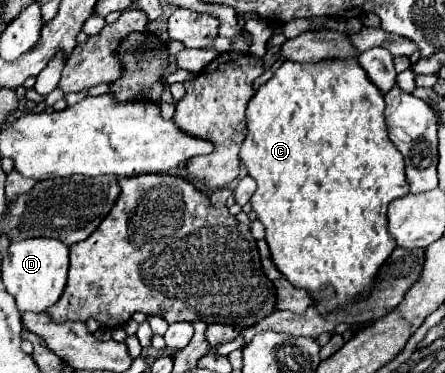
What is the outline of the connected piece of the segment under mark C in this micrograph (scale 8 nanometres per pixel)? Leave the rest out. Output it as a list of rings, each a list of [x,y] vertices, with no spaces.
[[[366,49],[358,61],[352,57],[320,63],[284,61],[272,79],[254,93],[246,109],[248,137],[242,143],[240,161],[258,183],[250,199],[252,209],[266,227],[266,243],[278,271],[294,287],[308,289],[320,303],[320,313],[368,291],[378,267],[396,247],[386,229],[386,209],[390,201],[408,195],[408,183],[404,159],[392,145],[384,123],[382,93],[392,89],[394,81],[394,57],[386,49]]]

